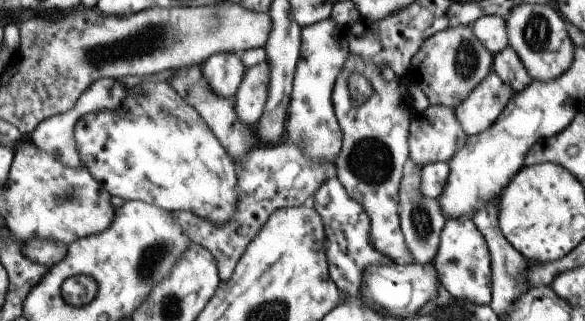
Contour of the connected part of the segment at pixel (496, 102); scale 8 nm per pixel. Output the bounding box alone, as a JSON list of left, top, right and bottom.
[454,70,512,136]

